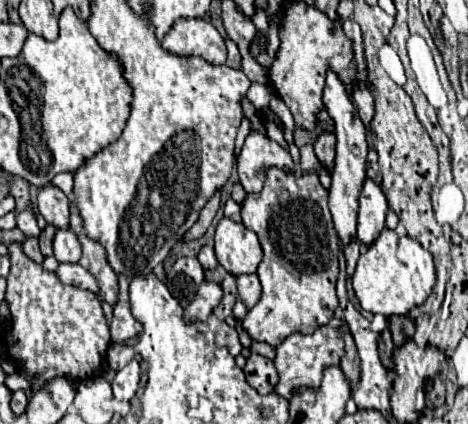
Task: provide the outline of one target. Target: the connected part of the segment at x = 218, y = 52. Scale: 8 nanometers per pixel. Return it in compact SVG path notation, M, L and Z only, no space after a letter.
M180 18L164 36L162 46L178 56L200 56L210 64L226 62L226 44L220 32L202 18Z

